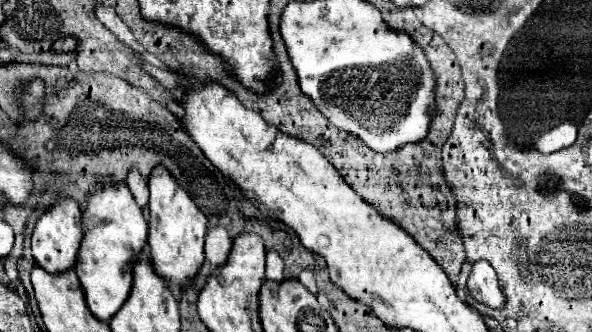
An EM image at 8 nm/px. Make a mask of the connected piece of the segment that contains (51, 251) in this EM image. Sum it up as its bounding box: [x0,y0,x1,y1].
[32,196,82,272]

